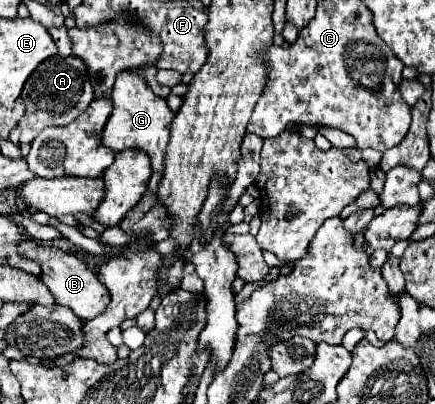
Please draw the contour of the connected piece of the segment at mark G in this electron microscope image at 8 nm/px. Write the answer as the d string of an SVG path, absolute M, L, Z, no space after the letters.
M121 71L113 85L113 113L103 129L103 145L109 149L141 149L149 153L153 171L163 171L165 147L169 143L169 125L175 113L169 109L167 101L157 97L141 75L133 71Z

